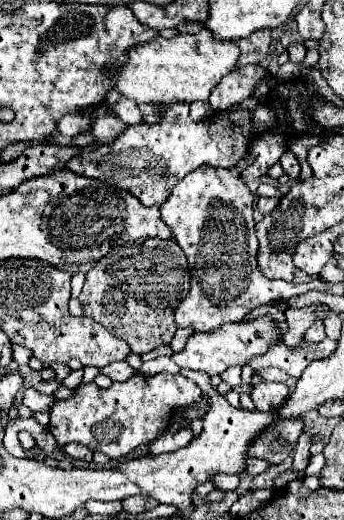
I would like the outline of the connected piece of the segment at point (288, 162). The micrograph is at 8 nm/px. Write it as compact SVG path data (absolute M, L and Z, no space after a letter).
M286 150L286 152L282 154L280 162L282 162L282 166L284 166L284 172L286 172L290 178L298 178L298 174L300 174L300 160L296 158L294 152Z

